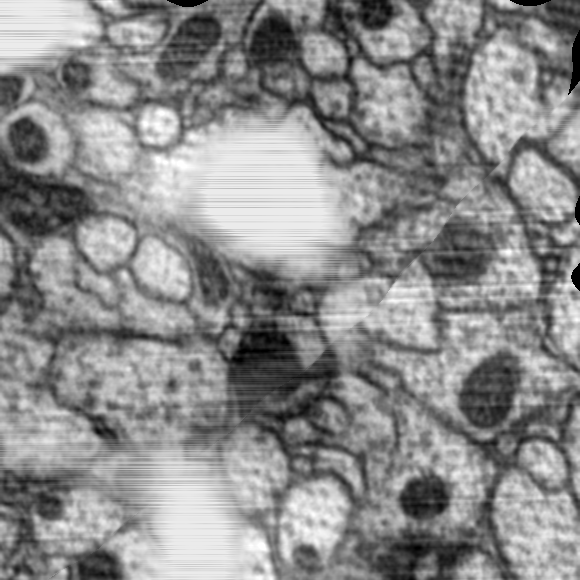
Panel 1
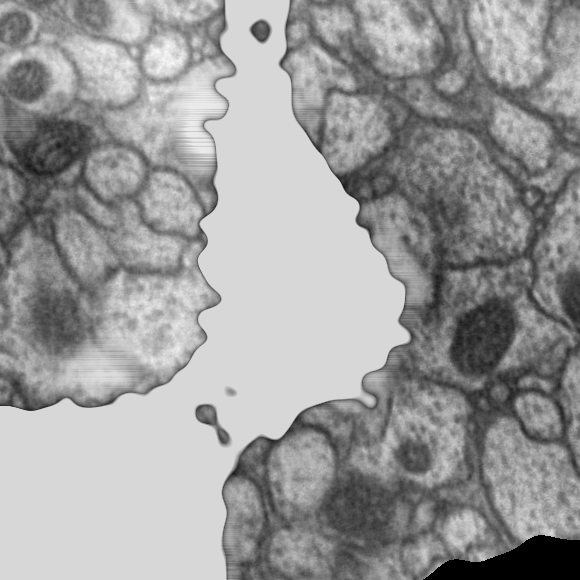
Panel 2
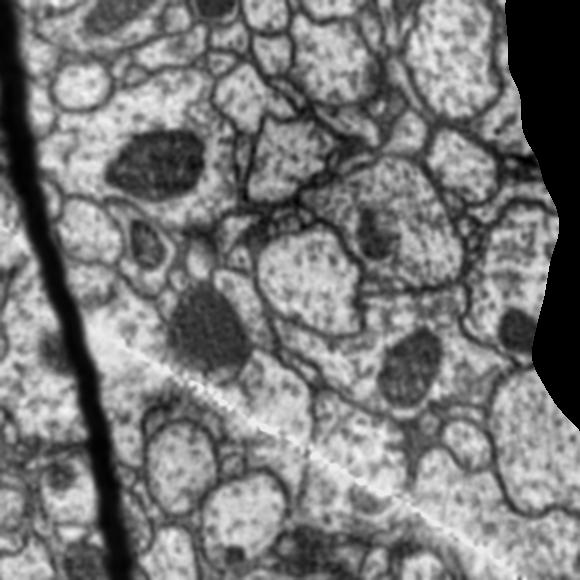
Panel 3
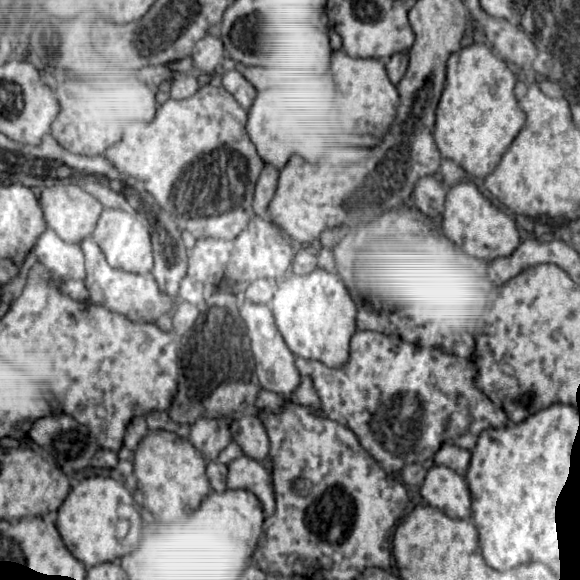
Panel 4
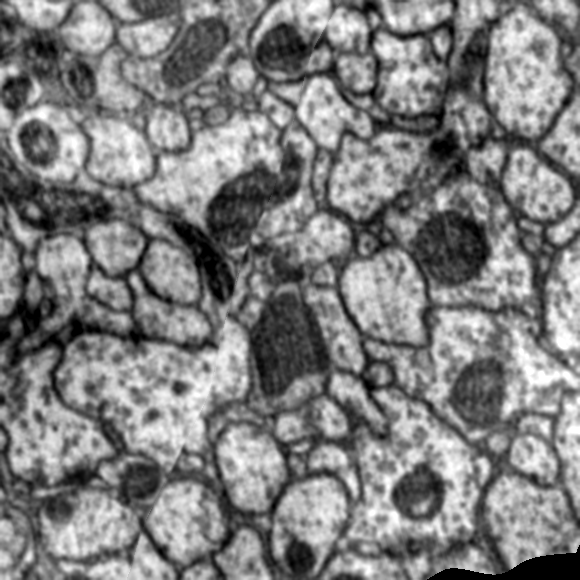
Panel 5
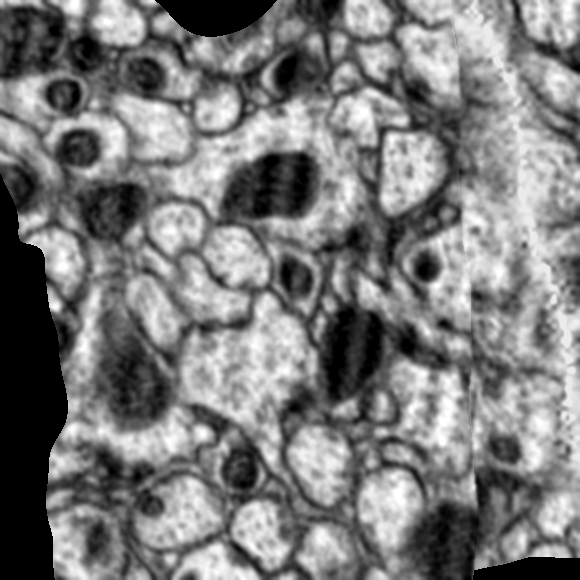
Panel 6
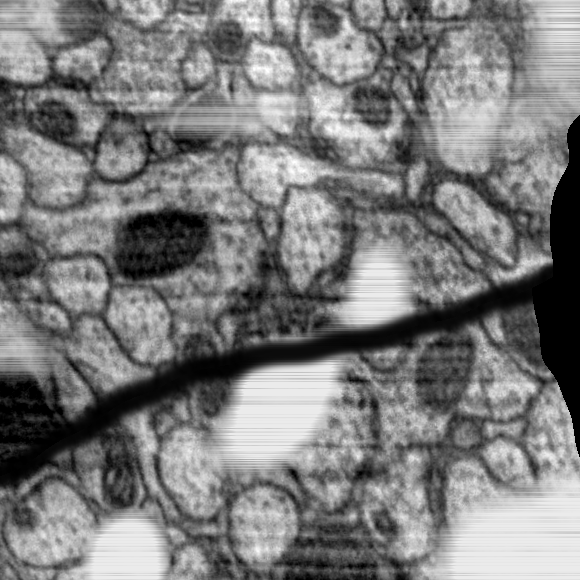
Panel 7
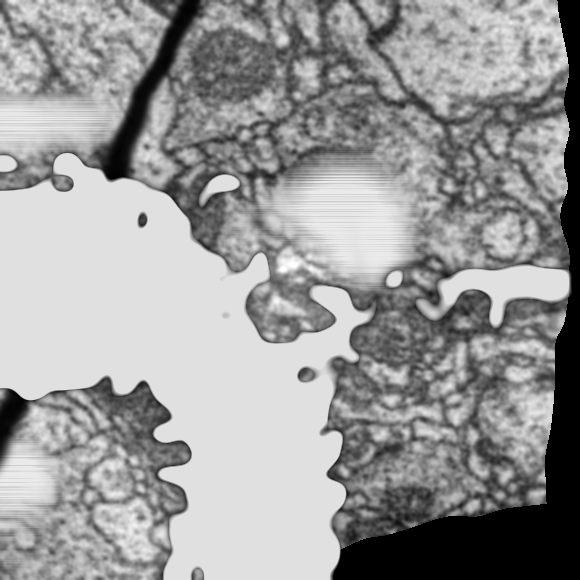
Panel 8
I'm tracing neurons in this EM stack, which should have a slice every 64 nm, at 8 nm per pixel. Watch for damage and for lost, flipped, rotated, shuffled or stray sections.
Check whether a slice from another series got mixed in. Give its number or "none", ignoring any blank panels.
8

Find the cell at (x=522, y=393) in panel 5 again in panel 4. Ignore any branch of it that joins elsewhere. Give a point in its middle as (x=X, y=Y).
(x=403, y=401)

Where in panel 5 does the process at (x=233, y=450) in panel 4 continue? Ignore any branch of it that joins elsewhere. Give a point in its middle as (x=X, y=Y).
(x=302, y=447)

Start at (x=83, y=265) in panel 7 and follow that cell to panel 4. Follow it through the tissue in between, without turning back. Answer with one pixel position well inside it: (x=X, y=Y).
(x=73, y=213)

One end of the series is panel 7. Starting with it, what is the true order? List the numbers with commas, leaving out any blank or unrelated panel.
7, 6, 2, 3, 1, 5, 4

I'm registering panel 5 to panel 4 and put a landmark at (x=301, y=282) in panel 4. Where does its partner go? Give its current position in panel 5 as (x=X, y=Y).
(x=366, y=264)

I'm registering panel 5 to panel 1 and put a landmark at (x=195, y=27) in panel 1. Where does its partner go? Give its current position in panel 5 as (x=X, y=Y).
(x=203, y=30)

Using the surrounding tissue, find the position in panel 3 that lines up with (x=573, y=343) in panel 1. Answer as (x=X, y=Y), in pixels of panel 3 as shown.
(x=494, y=323)

